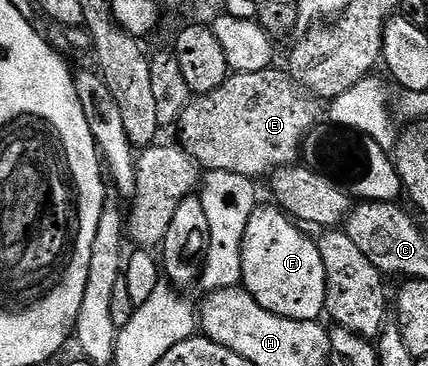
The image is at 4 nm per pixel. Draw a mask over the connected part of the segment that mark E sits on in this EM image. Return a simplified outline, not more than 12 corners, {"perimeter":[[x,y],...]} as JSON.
{"perimeter":[[289,70],[190,99],[183,150],[251,179],[293,166],[319,100]]}

